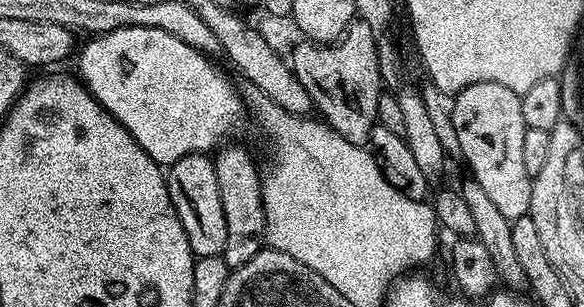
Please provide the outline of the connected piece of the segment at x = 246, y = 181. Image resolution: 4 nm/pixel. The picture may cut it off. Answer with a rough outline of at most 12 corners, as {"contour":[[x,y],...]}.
{"contour":[[239,143],[214,152],[223,259],[264,250],[263,180]]}

